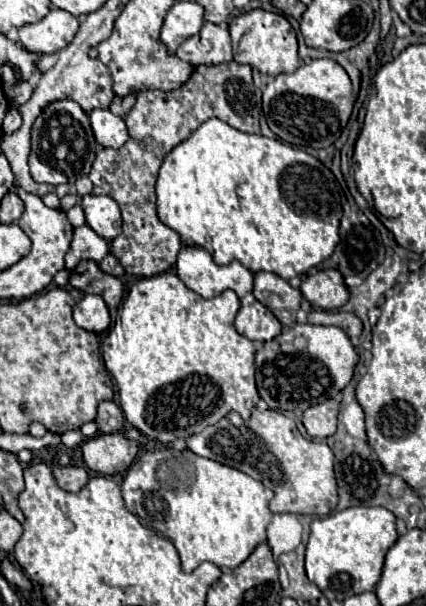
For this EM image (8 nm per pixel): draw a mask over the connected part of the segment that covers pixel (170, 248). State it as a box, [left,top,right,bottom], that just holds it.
[89,61,259,277]

